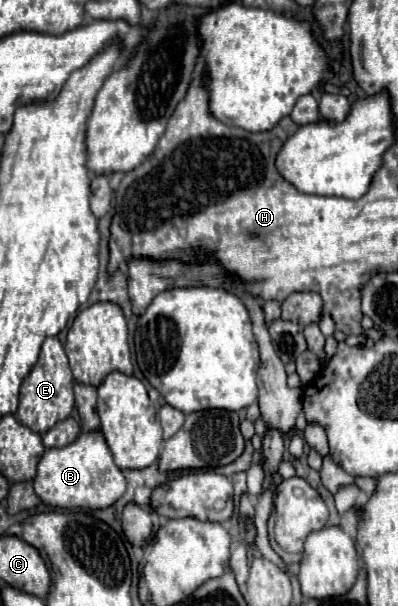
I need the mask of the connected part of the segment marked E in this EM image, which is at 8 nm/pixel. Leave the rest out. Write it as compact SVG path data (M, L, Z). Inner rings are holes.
M46 338L38 356L36 366L24 378L20 388L20 406L16 410L16 420L38 434L46 434L56 422L66 420L74 410L74 378L64 354L64 346L58 338Z

